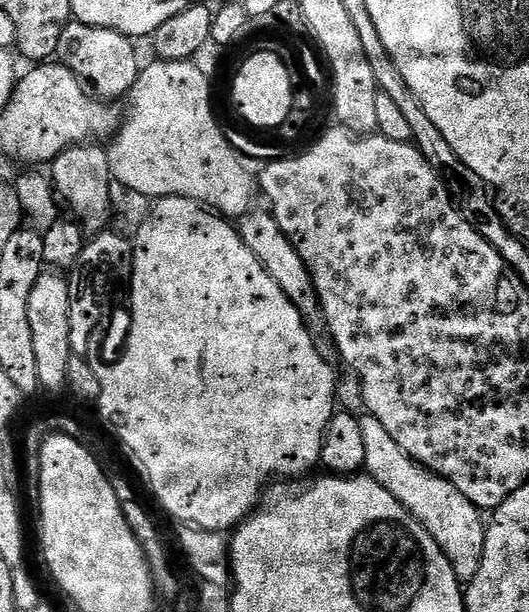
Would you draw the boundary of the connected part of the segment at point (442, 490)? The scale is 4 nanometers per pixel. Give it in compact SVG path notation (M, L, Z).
M370 415L359 417L361 423L361 435L365 442L365 463L363 464L366 476L373 478L389 495L393 495L433 535L437 547L449 559L453 571L457 575L460 583L472 581L477 575L477 570L481 567L481 555L485 547L485 517L479 508L453 483L449 483L443 477L438 477L435 473L428 472L422 465L418 465L412 457L405 455L401 447L397 447L397 442L393 440L393 435L377 423L377 419Z

